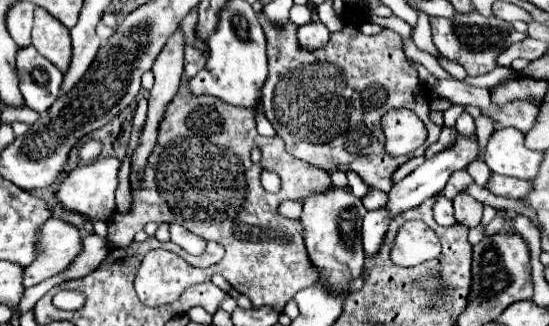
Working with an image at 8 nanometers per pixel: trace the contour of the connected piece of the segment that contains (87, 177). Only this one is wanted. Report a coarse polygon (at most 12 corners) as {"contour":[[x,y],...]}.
{"contour":[[122,159],[76,167],[60,183],[60,203],[108,223]]}

